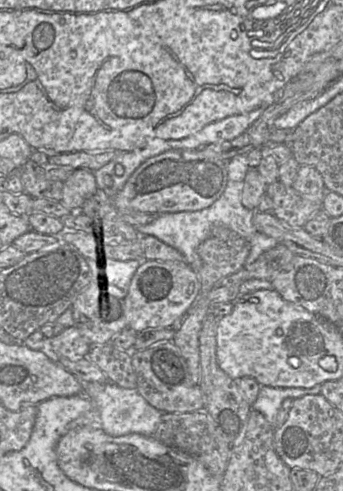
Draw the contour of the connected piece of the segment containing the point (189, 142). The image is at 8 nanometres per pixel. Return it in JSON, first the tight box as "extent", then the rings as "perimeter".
{"extent":[162,104,265,152],"perimeter":[[[263,104],[254,110],[209,123],[198,132],[183,138],[163,140],[162,152],[176,149],[199,149],[232,140],[243,134],[265,111]]]}

